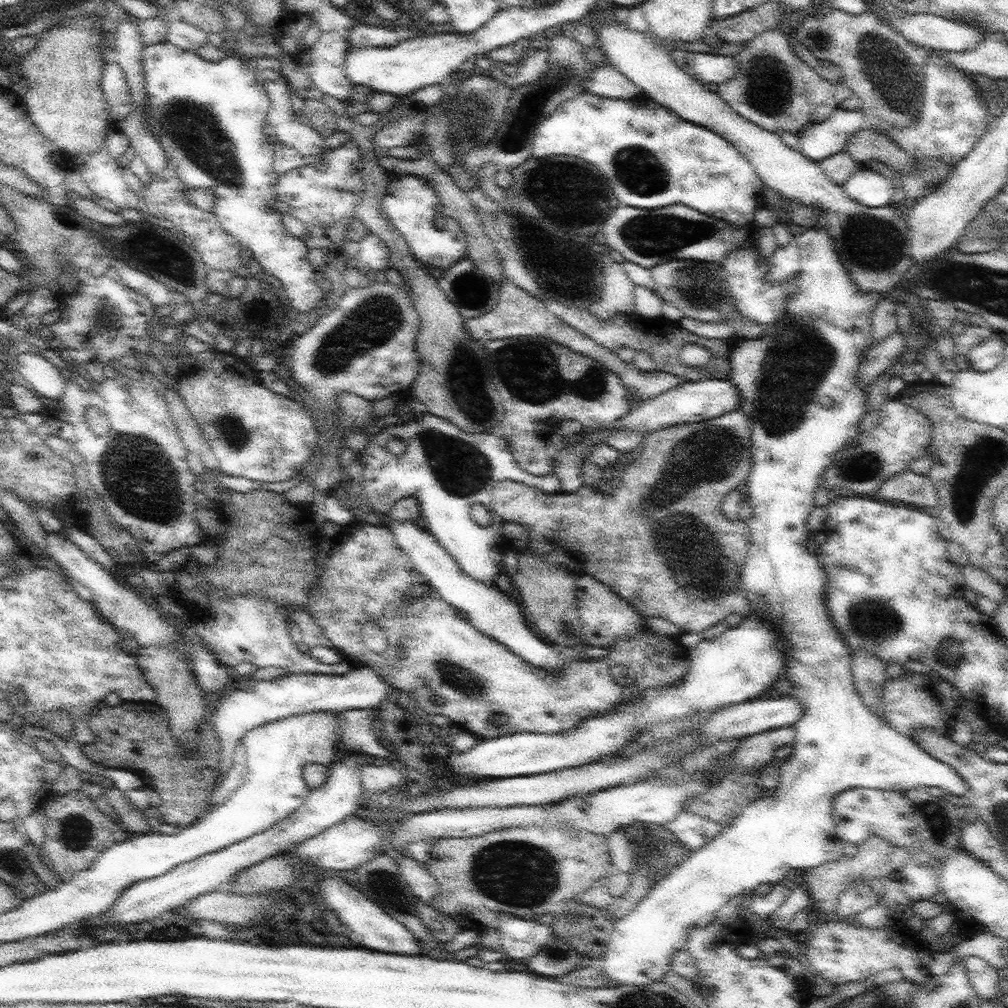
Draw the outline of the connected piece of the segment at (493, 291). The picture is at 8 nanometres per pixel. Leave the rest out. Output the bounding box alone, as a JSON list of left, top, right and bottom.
[437,257,499,319]

